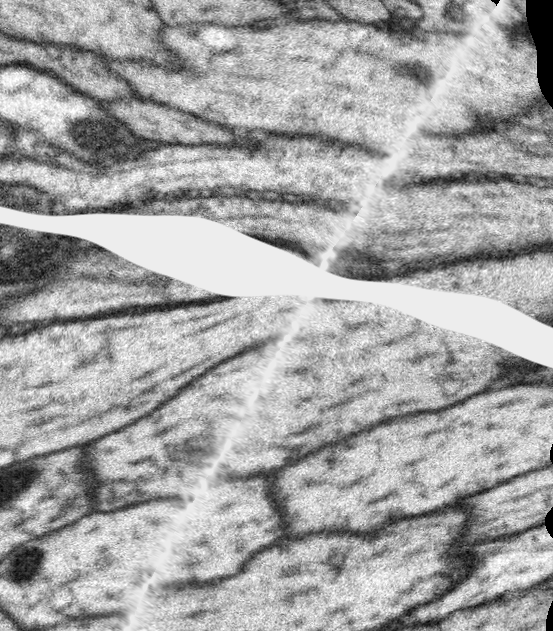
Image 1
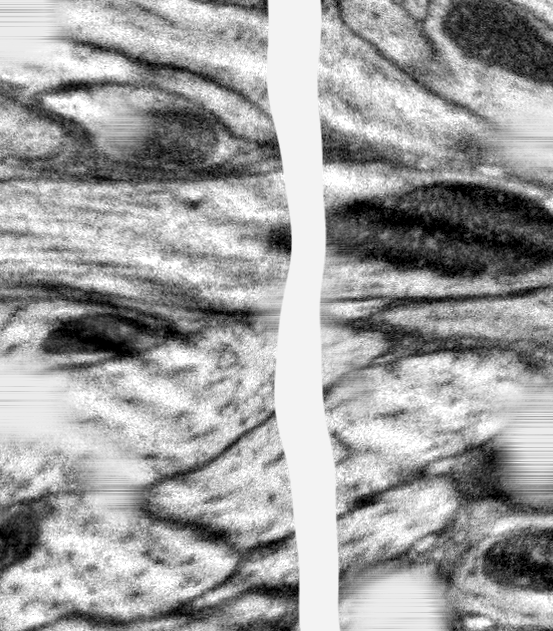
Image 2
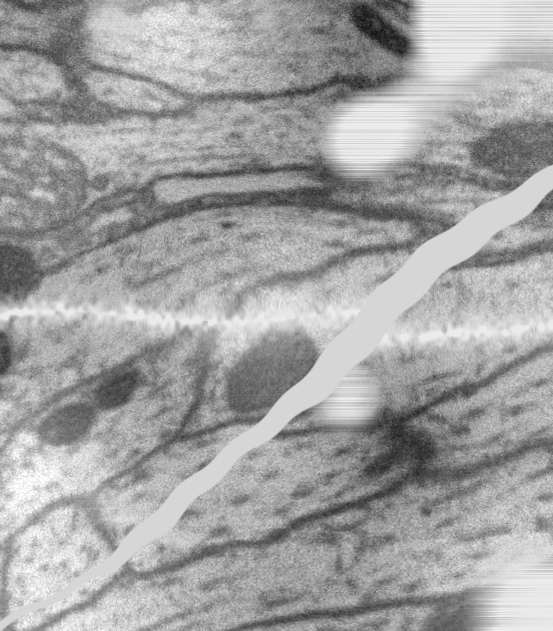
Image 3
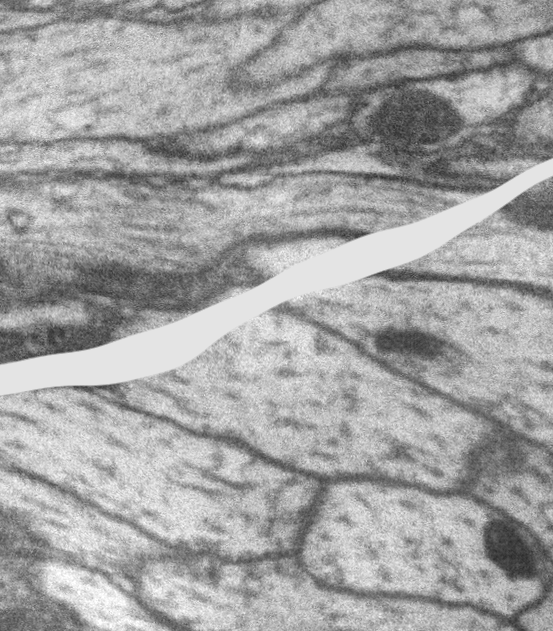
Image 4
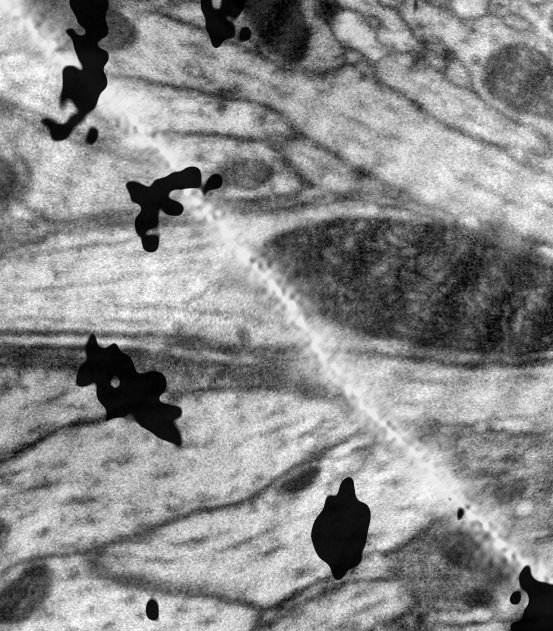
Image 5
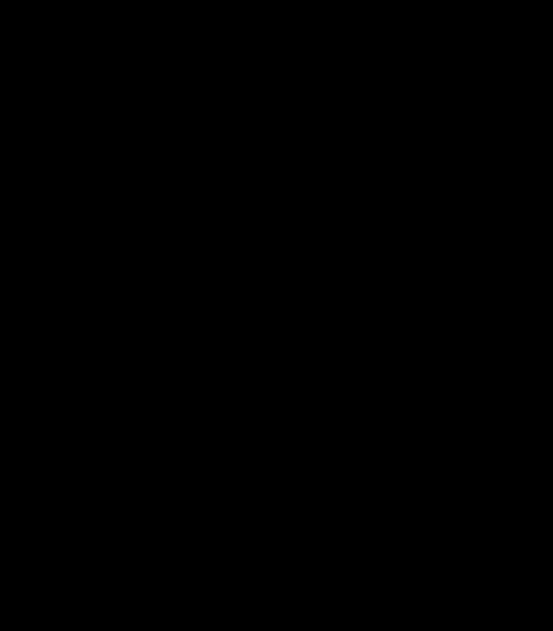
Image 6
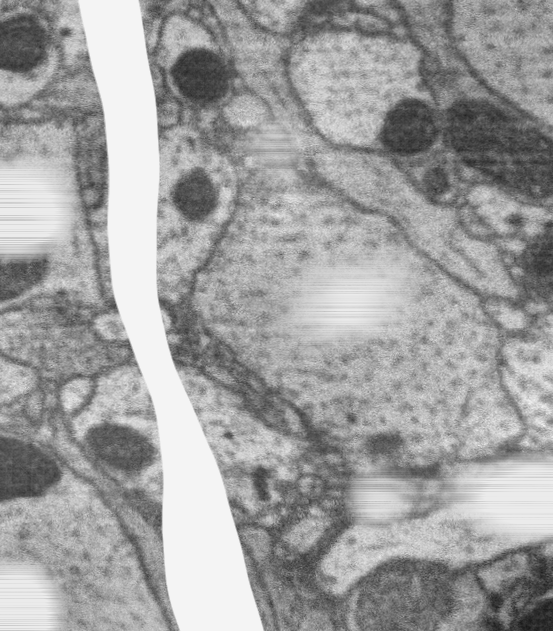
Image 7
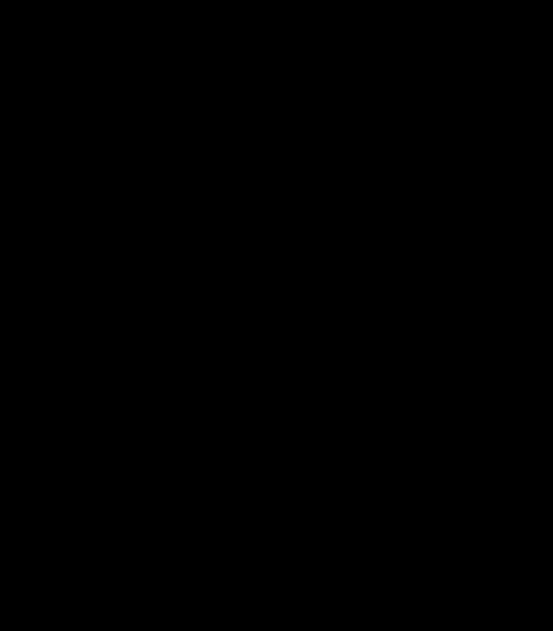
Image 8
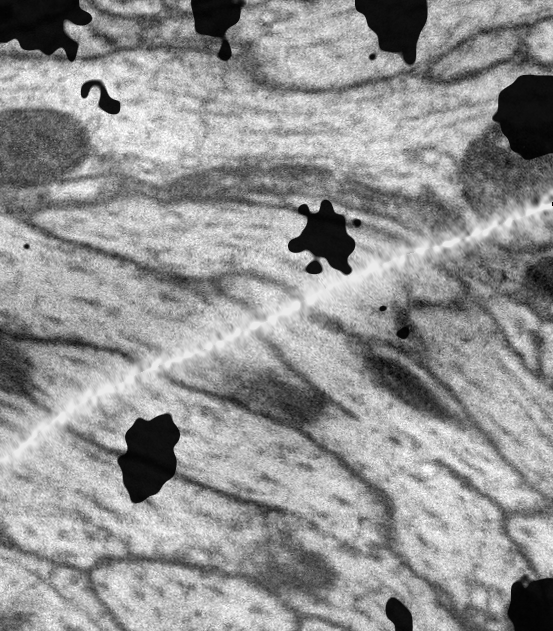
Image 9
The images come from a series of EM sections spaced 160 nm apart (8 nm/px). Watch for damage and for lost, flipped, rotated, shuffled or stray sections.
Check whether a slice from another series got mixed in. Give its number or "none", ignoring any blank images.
7

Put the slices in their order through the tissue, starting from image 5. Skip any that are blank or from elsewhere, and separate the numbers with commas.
5, 2, 4, 1, 3, 9

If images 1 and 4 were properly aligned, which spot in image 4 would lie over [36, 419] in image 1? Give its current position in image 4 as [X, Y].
[482, 366]

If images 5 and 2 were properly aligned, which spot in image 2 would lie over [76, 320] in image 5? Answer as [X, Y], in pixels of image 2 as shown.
[18, 273]

